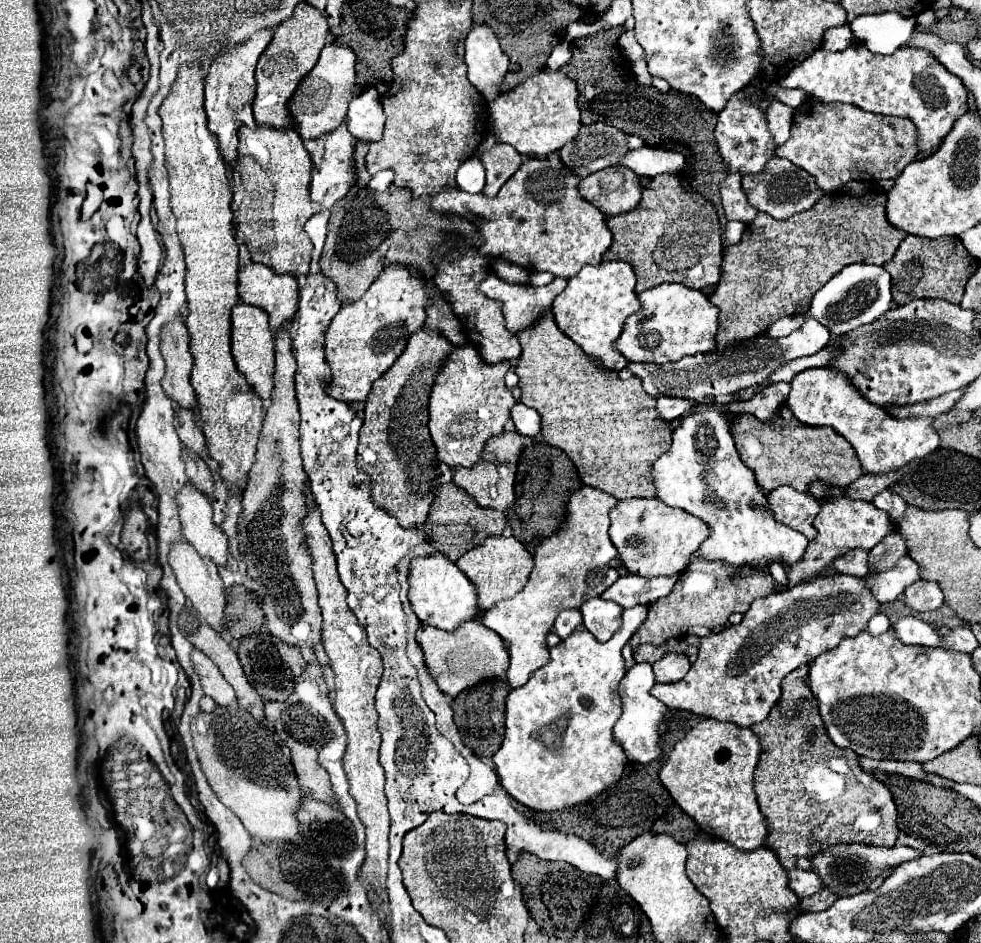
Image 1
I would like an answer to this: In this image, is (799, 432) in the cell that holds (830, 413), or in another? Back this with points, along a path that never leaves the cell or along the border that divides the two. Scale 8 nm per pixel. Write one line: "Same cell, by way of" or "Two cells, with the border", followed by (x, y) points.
Two cells, with the border (786, 404), (801, 423), (814, 426), (831, 426), (839, 435), (847, 439), (859, 458), (864, 474)

